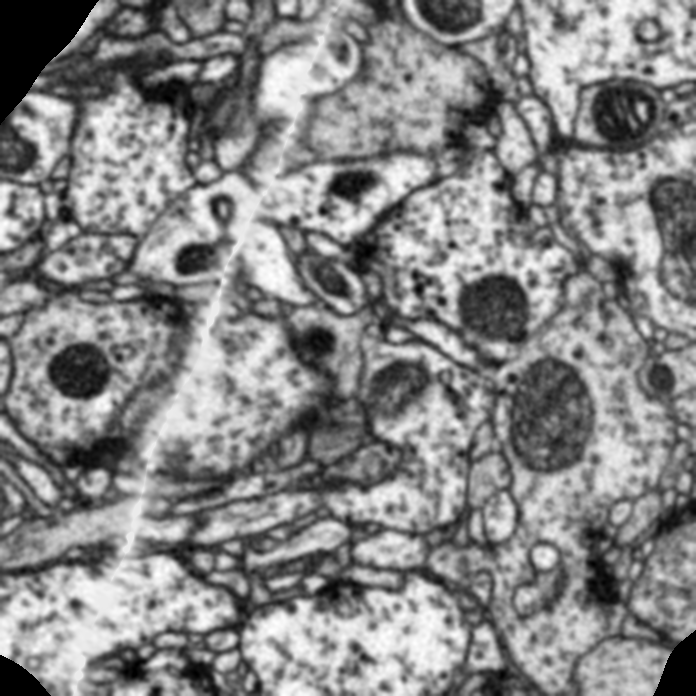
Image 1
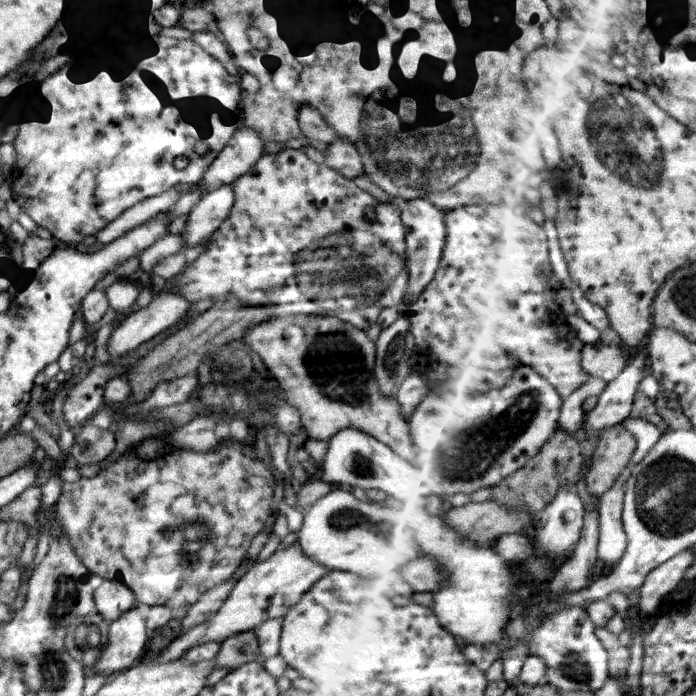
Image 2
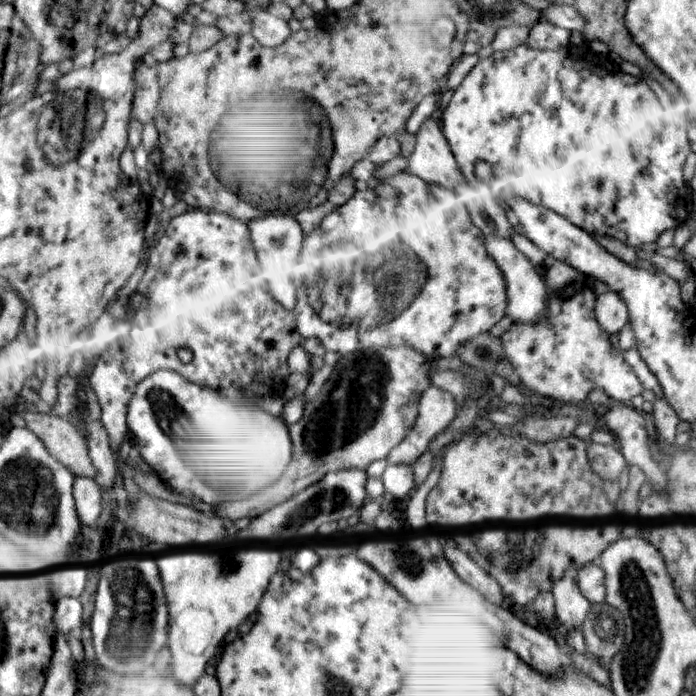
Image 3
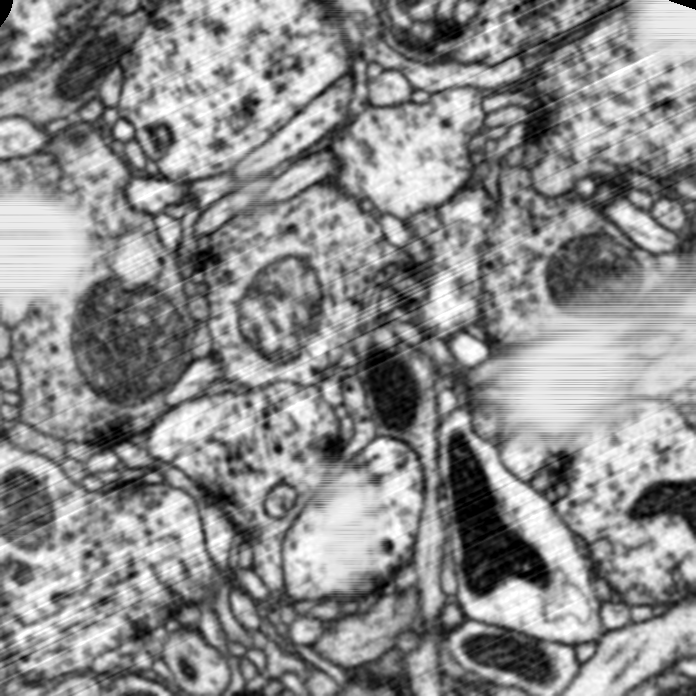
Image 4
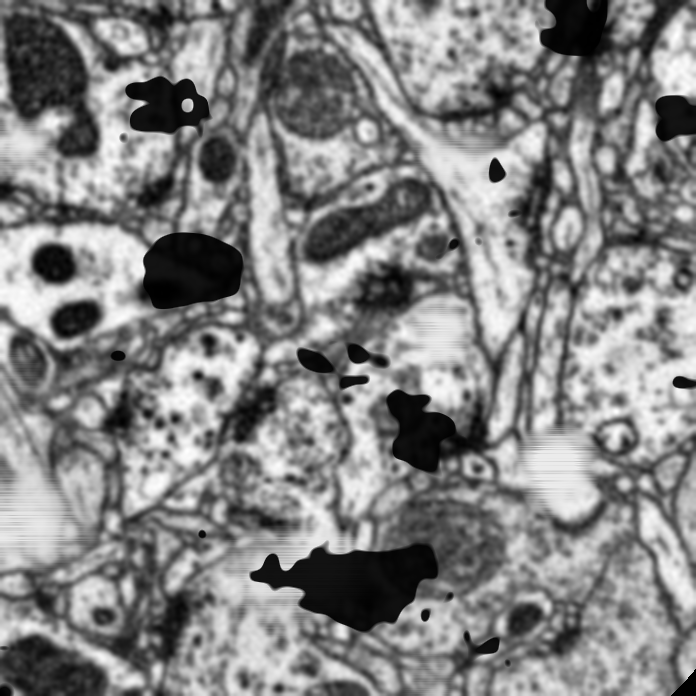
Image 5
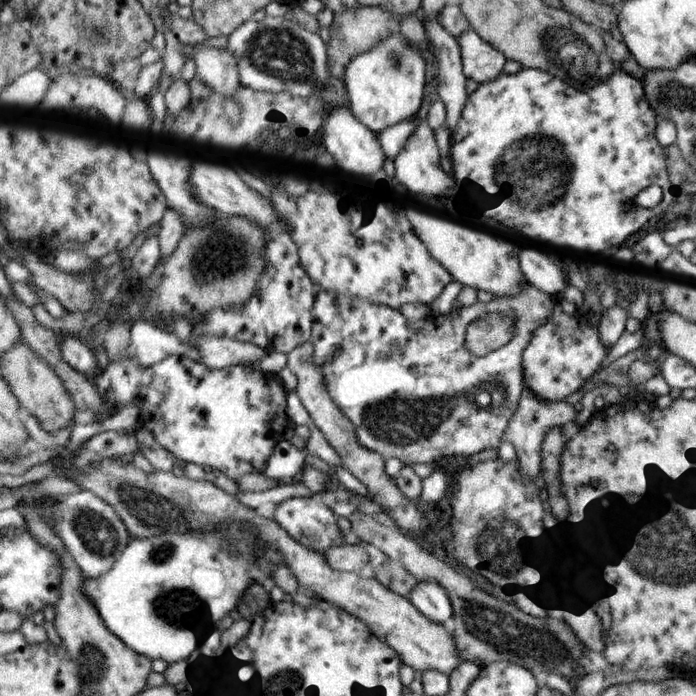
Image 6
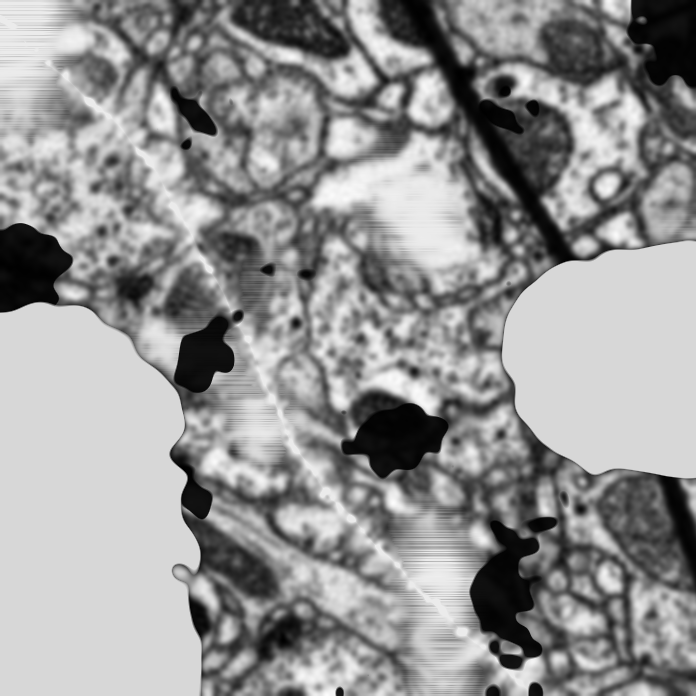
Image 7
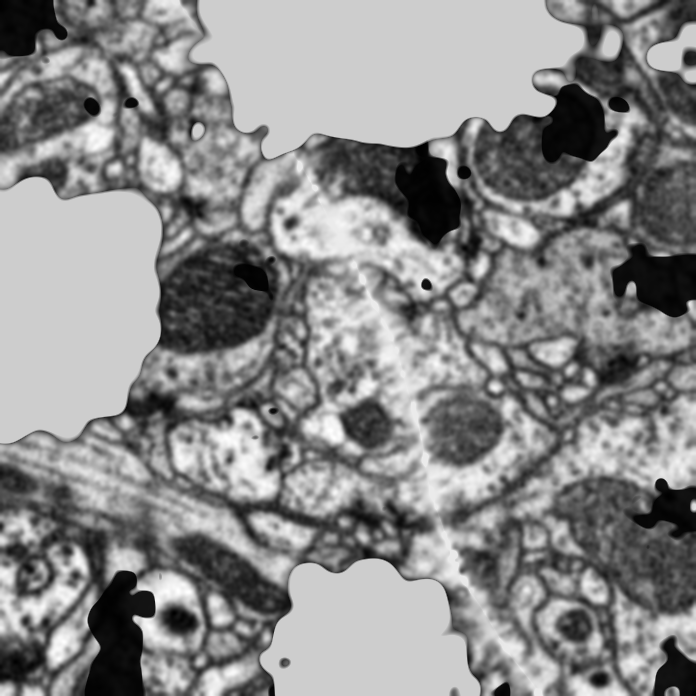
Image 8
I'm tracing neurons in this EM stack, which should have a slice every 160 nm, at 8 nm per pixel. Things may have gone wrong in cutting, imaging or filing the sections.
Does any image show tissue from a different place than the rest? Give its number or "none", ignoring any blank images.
none

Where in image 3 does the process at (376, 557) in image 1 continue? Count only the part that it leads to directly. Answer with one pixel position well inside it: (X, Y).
(432, 159)

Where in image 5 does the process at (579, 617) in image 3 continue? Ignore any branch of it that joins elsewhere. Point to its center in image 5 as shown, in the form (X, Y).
(488, 194)

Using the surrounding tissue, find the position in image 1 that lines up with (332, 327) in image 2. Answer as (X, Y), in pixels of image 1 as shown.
(350, 363)

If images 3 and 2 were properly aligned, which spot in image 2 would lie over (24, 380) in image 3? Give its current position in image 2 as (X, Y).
(674, 381)

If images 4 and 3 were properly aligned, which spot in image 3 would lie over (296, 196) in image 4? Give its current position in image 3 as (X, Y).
(478, 251)

